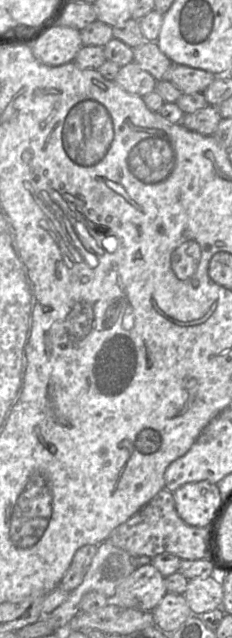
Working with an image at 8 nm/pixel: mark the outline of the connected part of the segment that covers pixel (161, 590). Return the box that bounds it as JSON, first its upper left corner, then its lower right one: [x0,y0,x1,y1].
[110,564,166,611]

